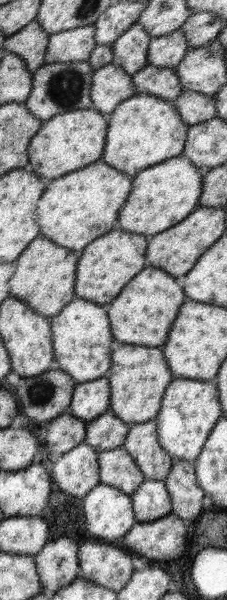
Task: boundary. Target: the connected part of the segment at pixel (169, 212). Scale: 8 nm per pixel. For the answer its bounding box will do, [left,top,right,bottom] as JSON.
[116,155,202,237]

